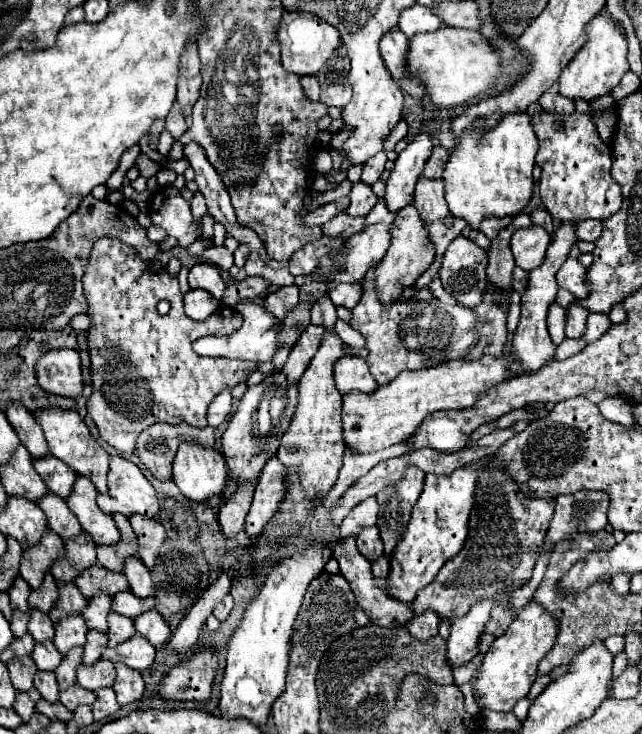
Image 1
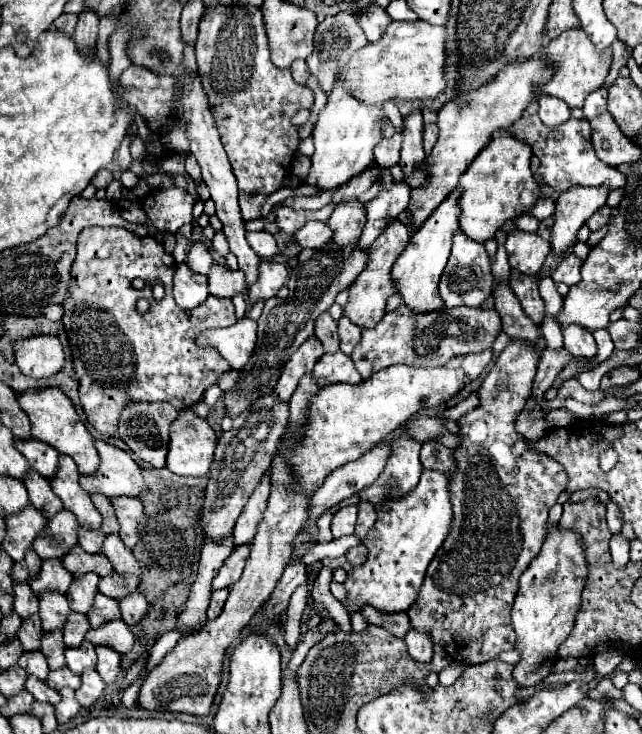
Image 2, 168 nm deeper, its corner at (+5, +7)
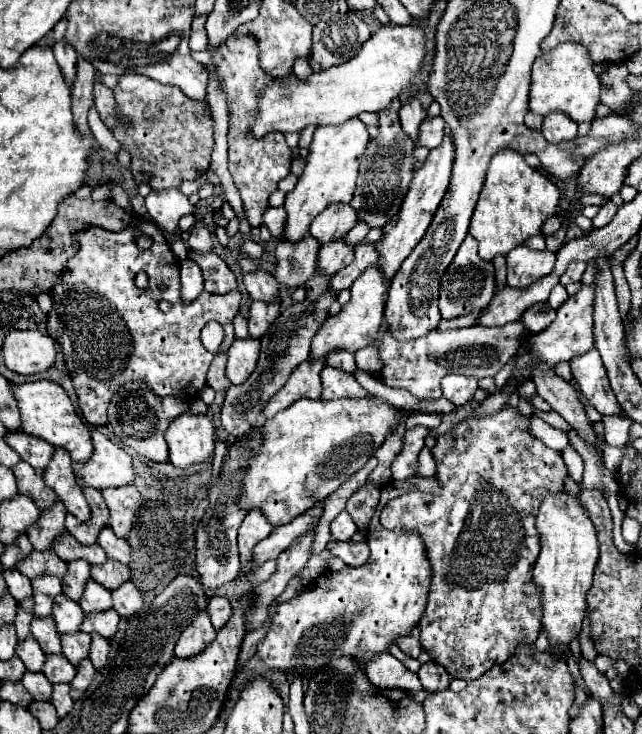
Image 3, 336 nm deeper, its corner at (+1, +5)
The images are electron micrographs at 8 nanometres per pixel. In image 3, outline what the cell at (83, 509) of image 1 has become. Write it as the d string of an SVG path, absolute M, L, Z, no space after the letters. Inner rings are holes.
M64 449L54 451L54 457L44 471L44 481L58 495L58 499L66 505L68 513L72 513L82 523L90 519L90 507L86 503L82 487L74 479L72 459L68 451Z

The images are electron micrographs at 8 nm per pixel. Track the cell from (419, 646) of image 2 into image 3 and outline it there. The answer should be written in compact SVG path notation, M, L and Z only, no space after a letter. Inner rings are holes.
M434 661L424 663L418 671L418 677L420 677L422 687L428 691L444 691L448 689L448 683L450 683L450 673Z

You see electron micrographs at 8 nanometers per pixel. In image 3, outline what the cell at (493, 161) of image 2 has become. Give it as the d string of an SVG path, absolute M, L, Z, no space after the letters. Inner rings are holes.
M498 151L490 159L486 181L470 223L470 235L478 241L478 255L486 261L492 261L494 255L506 255L510 249L524 243L530 235L538 235L542 223L556 215L558 199L558 187L548 181L546 175L532 169L518 151Z

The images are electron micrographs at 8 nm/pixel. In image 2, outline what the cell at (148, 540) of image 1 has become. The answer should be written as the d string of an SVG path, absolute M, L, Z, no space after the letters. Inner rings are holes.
M114 497L110 499L120 523L120 539L128 549L132 549L138 541L138 519L142 517L142 503L138 497Z

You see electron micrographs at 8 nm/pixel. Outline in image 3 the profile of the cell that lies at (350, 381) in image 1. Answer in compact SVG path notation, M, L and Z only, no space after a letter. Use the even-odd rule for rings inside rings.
M326 365L322 369L322 397L324 399L340 399L346 395L366 397L366 389L354 379L352 373L344 373L336 367Z

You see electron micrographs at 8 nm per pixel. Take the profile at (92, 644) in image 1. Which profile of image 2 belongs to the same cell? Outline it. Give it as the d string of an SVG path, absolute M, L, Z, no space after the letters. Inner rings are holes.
M70 611L70 617L66 617L66 625L62 629L66 647L78 647L84 641L84 635L86 635L88 629L90 629L88 617L82 615L82 613Z

